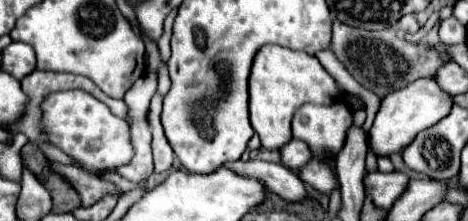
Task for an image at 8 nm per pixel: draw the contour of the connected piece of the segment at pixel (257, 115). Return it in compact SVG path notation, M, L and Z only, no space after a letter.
M263 45L255 55L249 77L249 113L255 133L261 137L261 145L269 151L279 151L291 139L291 121L299 105L329 105L341 97L343 93L335 79L313 55L279 45Z

